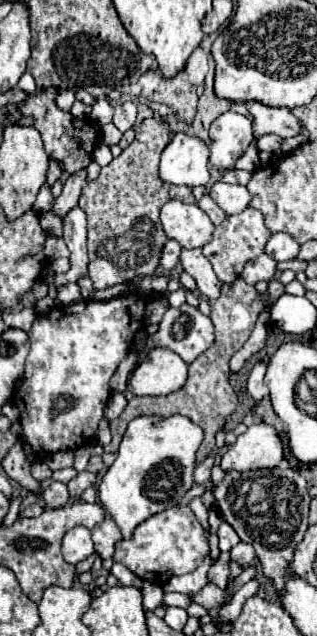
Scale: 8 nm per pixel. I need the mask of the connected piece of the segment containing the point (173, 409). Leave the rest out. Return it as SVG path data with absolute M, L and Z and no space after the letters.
M237 278L231 284L223 284L221 296L211 302L211 314L209 314L209 318L215 326L215 342L207 352L203 352L201 356L197 356L189 364L189 378L187 378L185 386L179 388L179 392L171 392L165 396L135 396L133 400L129 400L123 414L111 422L113 440L109 446L105 446L105 452L117 452L119 442L125 434L125 428L135 416L141 416L141 414L161 414L161 416L183 414L183 416L191 418L195 424L199 424L205 432L205 438L197 450L197 464L203 462L215 448L215 434L223 428L227 416L231 416L237 408L237 394L229 384L229 358L245 344L249 334L253 332L255 320L257 320L263 306L265 304L259 300L255 286L247 284L245 280Z

